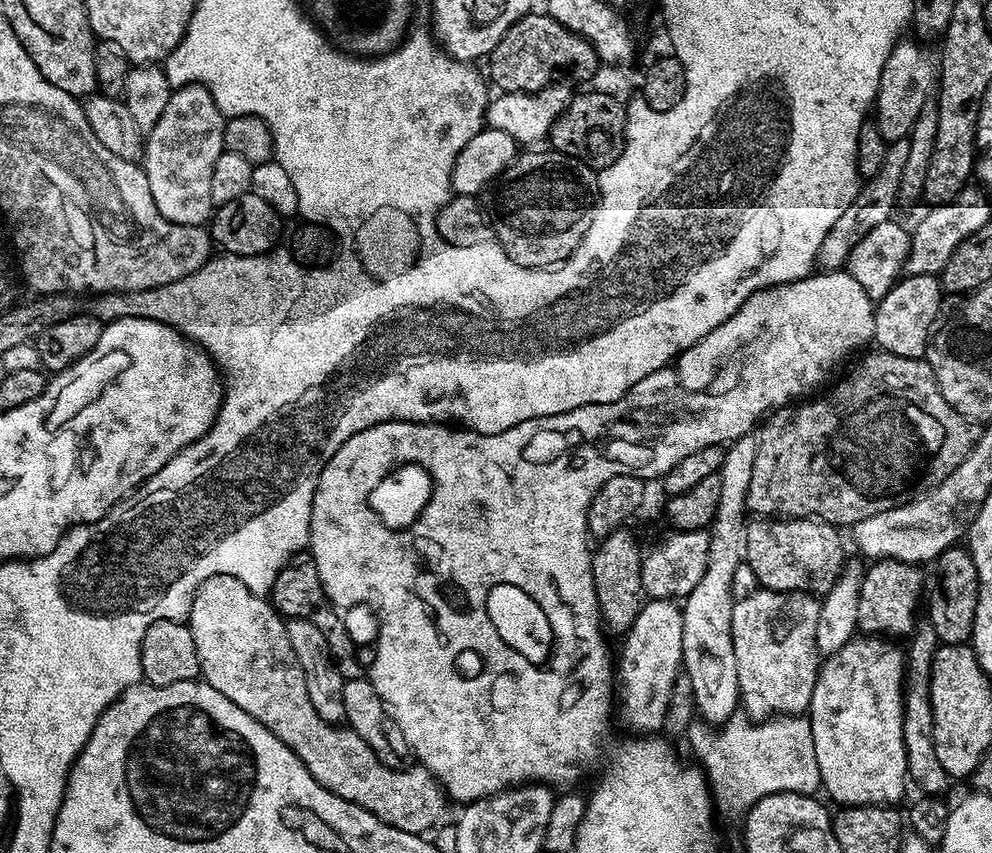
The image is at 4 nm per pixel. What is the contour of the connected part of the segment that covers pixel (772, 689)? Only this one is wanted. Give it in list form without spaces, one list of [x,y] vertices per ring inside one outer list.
[[[768,588],[755,591],[741,600],[739,597],[732,605],[740,704],[756,722],[767,721],[771,712],[790,716],[807,713],[818,671],[816,631],[820,600],[811,592],[772,592]]]

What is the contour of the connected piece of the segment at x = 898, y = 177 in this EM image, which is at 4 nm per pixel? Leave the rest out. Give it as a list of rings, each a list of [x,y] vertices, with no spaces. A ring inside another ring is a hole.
[[[907,139],[893,140],[886,150],[886,158],[882,158],[882,166],[878,174],[867,177],[859,185],[854,202],[842,210],[842,218],[830,226],[826,238],[822,238],[822,246],[816,255],[816,264],[824,270],[840,270],[847,265],[850,252],[874,226],[882,226],[882,222],[893,219],[898,197],[900,195],[900,183],[902,182],[902,169],[906,167],[906,157],[910,154],[910,146]]]

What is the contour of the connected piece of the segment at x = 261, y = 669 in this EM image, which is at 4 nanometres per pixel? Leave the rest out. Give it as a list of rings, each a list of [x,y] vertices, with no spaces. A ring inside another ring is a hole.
[[[230,574],[211,576],[197,588],[186,623],[194,634],[194,646],[198,646],[200,676],[204,683],[214,686],[218,694],[230,698],[234,706],[246,710],[250,718],[270,729],[302,762],[302,766],[310,770],[310,774],[322,787],[338,798],[346,798],[346,802],[362,806],[362,810],[370,810],[370,814],[398,830],[428,834],[441,823],[440,815],[444,812],[444,804],[446,805],[446,793],[427,768],[386,766],[351,728],[327,724],[318,710],[314,710],[310,694],[306,694],[306,678],[302,674],[302,666],[298,666],[298,658],[294,658],[294,650],[290,646],[285,617],[265,597],[254,594],[248,585]]]

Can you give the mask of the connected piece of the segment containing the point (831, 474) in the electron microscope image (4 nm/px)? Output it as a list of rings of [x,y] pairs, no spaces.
[[[883,350],[875,351],[870,353],[845,380],[838,381],[829,390],[828,396],[822,397],[821,400],[809,399],[807,402],[796,402],[791,406],[777,408],[759,425],[754,454],[754,474],[750,474],[750,490],[745,500],[747,511],[753,517],[815,518],[824,520],[827,524],[851,526],[874,514],[882,514],[882,510],[894,510],[898,506],[907,504],[909,500],[927,492],[929,488],[937,488],[968,457],[968,452],[974,443],[973,425],[965,420],[962,414],[958,414],[958,410],[950,406],[950,402],[946,402],[927,359],[911,360]]]

